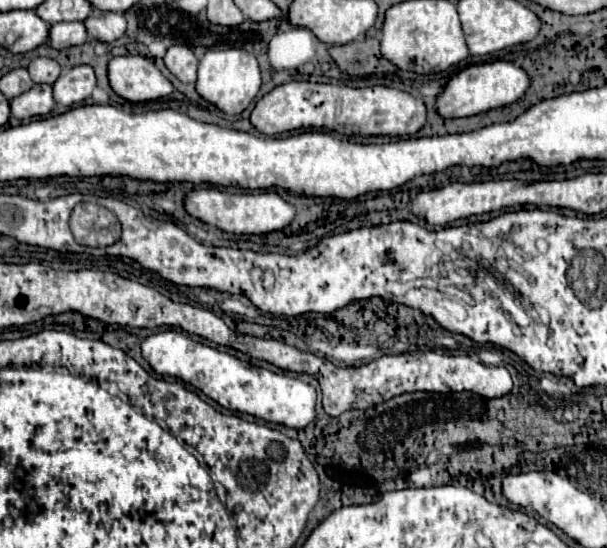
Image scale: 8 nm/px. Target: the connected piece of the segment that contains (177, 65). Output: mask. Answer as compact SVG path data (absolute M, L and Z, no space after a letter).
M173 45L167 49L165 55L167 69L183 83L195 83L197 81L197 65L199 59L187 45Z

